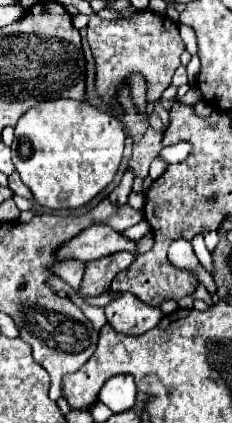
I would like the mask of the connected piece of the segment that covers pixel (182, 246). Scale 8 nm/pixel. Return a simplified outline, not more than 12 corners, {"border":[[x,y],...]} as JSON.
{"border":[[186,238],[170,244],[172,266],[192,272],[212,294],[216,284]]}

